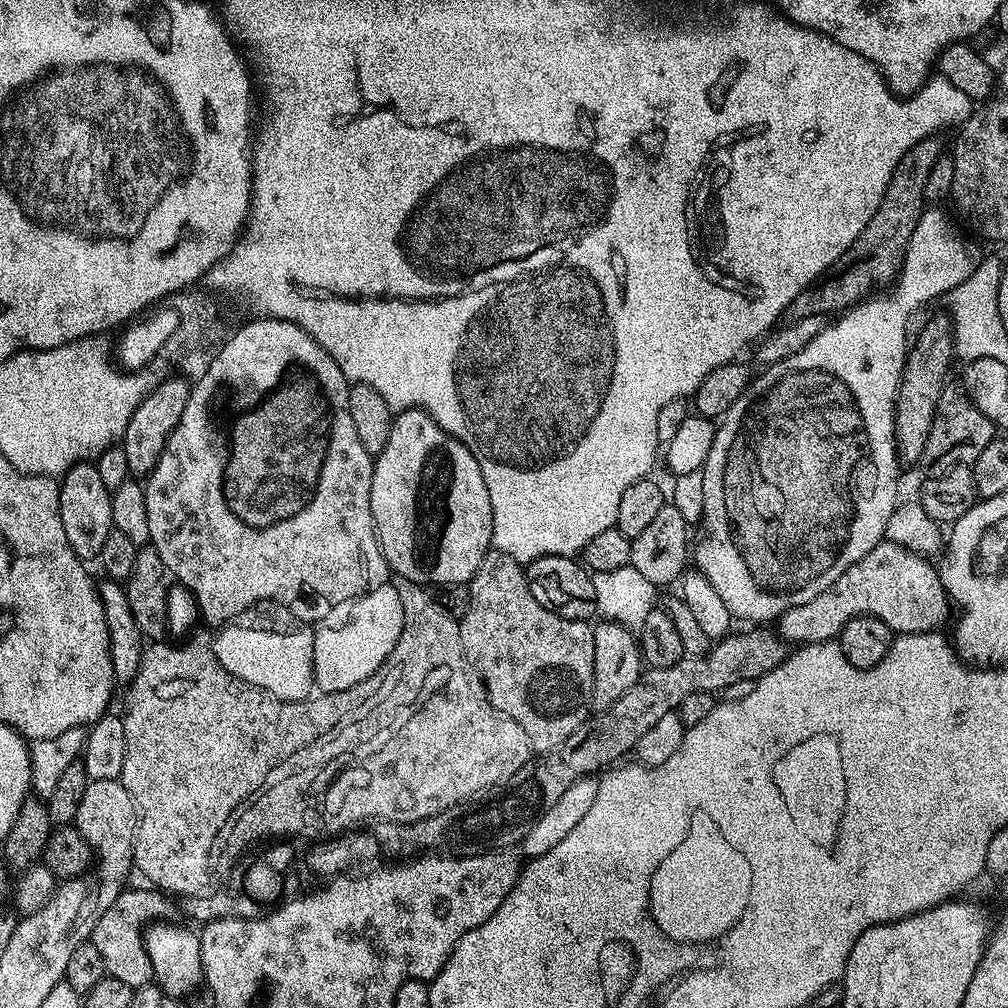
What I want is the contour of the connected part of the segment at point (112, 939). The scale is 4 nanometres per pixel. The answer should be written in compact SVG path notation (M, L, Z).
M129 887L121 892L118 899L96 917L96 925L90 937L90 942L98 946L98 954L102 954L105 973L118 978L118 982L126 982L126 986L133 990L154 980L150 954L144 945L145 931L149 924L171 917L168 915L172 912L172 904L168 901L171 899L163 891L143 887Z

